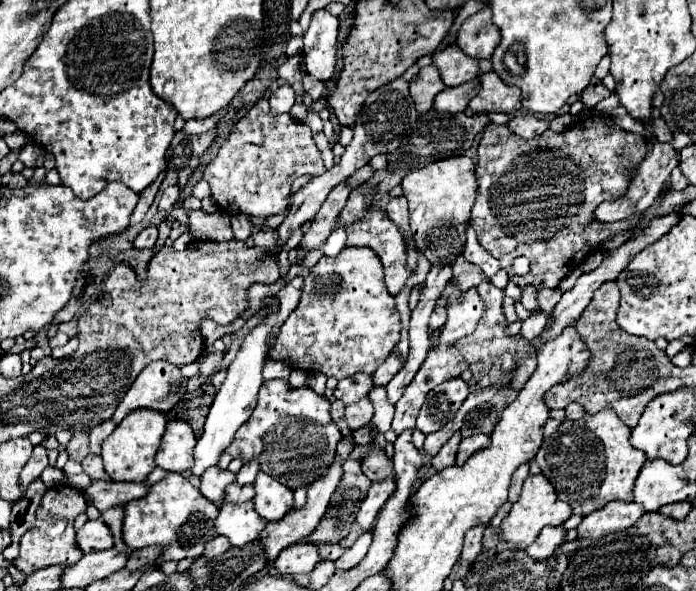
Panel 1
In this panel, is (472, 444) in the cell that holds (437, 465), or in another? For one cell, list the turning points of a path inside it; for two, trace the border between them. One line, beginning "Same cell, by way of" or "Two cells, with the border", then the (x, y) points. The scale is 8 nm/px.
Two cells, with the border (456, 464), (456, 457), (459, 449), (459, 444), (462, 442), (463, 438)

